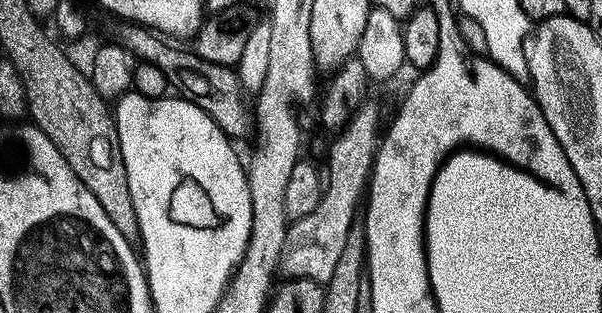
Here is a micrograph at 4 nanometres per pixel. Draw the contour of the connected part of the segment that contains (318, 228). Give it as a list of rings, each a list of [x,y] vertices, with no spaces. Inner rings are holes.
[[[365,100],[361,102],[361,104],[352,111],[351,117],[349,121],[346,123],[344,129],[341,130],[340,133],[338,133],[336,137],[334,137],[332,140],[334,140],[333,147],[331,147],[329,150],[329,178],[327,174],[327,181],[324,183],[324,186],[323,186],[321,202],[307,216],[303,216],[302,218],[296,219],[296,221],[294,221],[292,225],[288,227],[288,239],[285,243],[285,249],[284,249],[284,255],[283,255],[283,270],[285,268],[286,272],[289,273],[286,275],[288,275],[290,279],[311,278],[313,279],[314,282],[320,282],[322,284],[328,284],[329,281],[331,280],[331,272],[335,271],[335,264],[338,263],[339,258],[341,257],[341,255],[343,255],[343,250],[347,245],[347,234],[349,231],[351,231],[351,226],[353,225],[355,221],[355,217],[358,215],[358,212],[359,212],[359,206],[357,210],[357,201],[359,201],[360,198],[362,201],[363,195],[366,193],[367,183],[371,177],[371,171],[373,169],[373,160],[377,156],[377,147],[379,145],[379,130],[377,134],[376,104],[371,102],[371,100]]]

